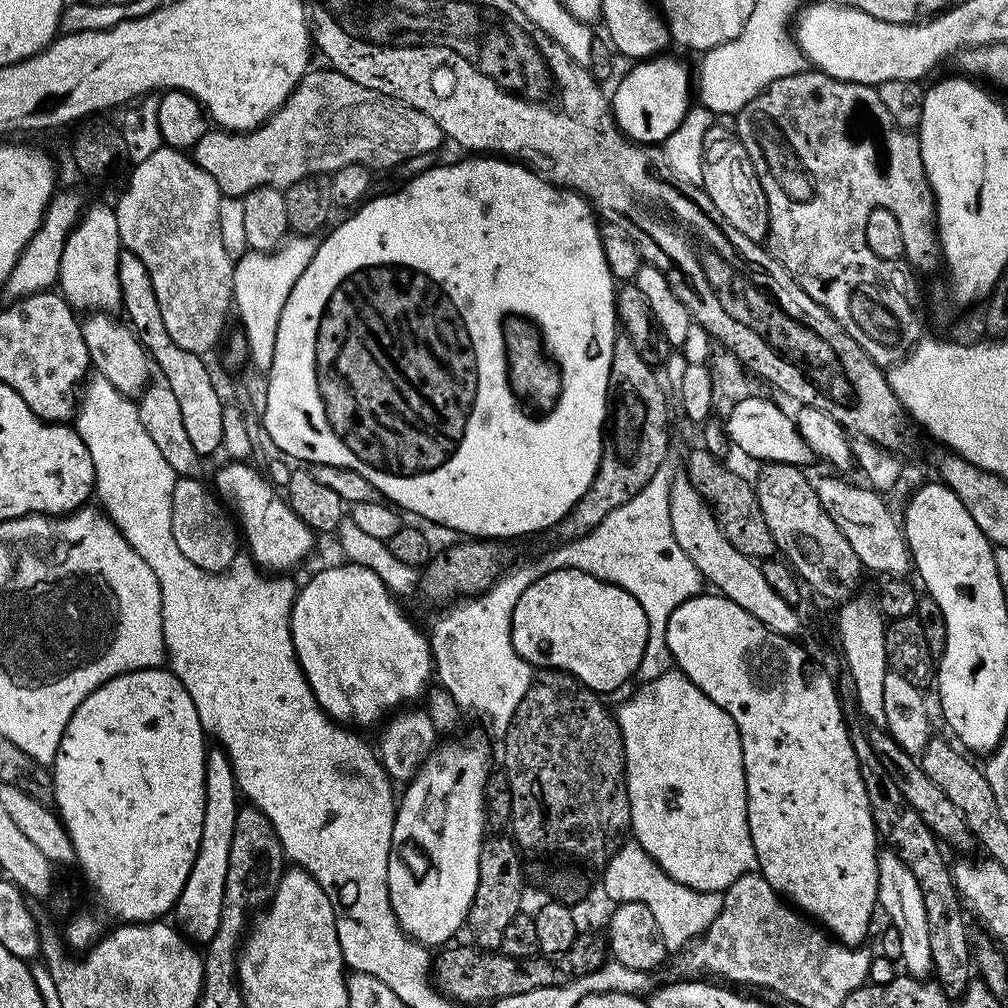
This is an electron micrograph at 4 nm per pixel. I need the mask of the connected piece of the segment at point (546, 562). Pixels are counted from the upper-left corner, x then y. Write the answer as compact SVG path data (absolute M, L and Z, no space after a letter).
M665 462L660 467L658 474L626 502L626 506L618 506L618 510L610 510L594 530L590 530L585 536L577 536L567 542L560 542L553 552L548 552L540 561L524 560L507 569L504 575L488 589L487 592L471 598L461 599L453 603L449 612L444 612L436 620L433 632L430 632L430 643L432 645L432 658L434 661L434 676L439 687L450 690L454 694L454 702L465 713L473 712L484 724L489 724L496 734L503 734L508 729L508 724L514 718L514 710L526 698L526 690L530 690L534 679L533 665L527 664L514 650L512 641L512 615L514 606L518 606L518 598L533 582L548 572L557 572L560 568L577 568L586 574L590 574L599 580L605 580L608 584L616 584L622 590L626 590L642 606L648 623L648 641L646 650L642 654L642 662L638 669L641 681L647 682L658 678L663 672L673 667L674 661L668 643L666 642L666 626L670 622L670 614L676 605L686 602L690 598L701 595L706 581L701 576L694 562L678 546L674 538L674 530L670 524L670 490L674 479L671 463Z

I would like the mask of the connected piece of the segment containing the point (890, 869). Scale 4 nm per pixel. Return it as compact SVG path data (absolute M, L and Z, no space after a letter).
M891 850L881 851L878 855L878 894L876 895L882 912L888 915L887 923L898 930L898 938L902 941L902 968L909 976L928 978L933 975L932 955L930 954L930 926L926 926L926 905L922 903L922 890L918 890L918 882L914 874L910 874L910 866L898 858Z

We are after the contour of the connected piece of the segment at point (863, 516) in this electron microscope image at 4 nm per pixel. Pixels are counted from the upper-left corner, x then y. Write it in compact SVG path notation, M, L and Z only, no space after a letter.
M828 476L815 481L819 501L824 505L824 512L830 514L846 540L850 542L861 565L876 572L875 574L905 575L911 569L911 552L907 549L903 529L899 521L892 516L885 500L875 489L864 489L848 484L842 476Z

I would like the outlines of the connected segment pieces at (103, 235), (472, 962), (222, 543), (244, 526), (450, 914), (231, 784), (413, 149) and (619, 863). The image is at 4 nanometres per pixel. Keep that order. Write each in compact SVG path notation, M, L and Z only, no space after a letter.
M111 203L96 204L77 220L62 250L58 291L73 309L88 308L92 314L112 314L121 307L118 286L118 262L122 245L119 238L116 209Z
M596 934L577 935L574 946L562 954L516 958L505 956L500 950L485 950L475 946L468 948L443 949L440 957L435 957L430 968L430 976L441 996L460 1004L491 1005L502 998L510 998L514 994L526 994L526 990L538 990L542 986L566 986L566 982L574 982L578 978L586 978L586 974L594 974L606 962L606 944Z
M181 476L176 481L172 495L172 529L178 550L182 550L182 554L203 572L222 573L238 555L238 528L233 517L214 495L213 489L209 485L207 488L196 476Z
M248 462L227 463L216 472L214 492L234 513L243 543L244 540L248 543L247 555L252 557L253 564L269 573L287 573L287 568L302 563L311 554L312 529L302 522L302 518L298 518L298 514L294 514L287 499L273 487L260 468L251 468Z
M452 738L449 744L441 743L439 747L433 751L432 755L425 760L424 764L417 770L415 777L409 781L407 781L406 787L408 788L405 792L402 792L402 795L398 800L398 807L396 810L396 821L394 822L394 826L392 827L392 845L390 846L390 858L388 859L388 893L390 894L390 902L392 903L392 909L394 910L394 914L396 915L396 921L400 923L402 926L402 930L407 932L412 939L419 942L419 944L423 944L425 946L433 946L432 944L440 944L439 946L444 946L449 943L448 940L452 935L455 934L456 931L463 929L465 927L466 921L468 919L468 911L470 910L470 906L474 902L474 890L478 886L478 858L480 857L480 847L485 842L486 839L486 831L484 832L484 791L488 788L488 748L483 744L480 740L456 740L460 738Z
M211 747L205 755L202 842L194 866L190 866L190 878L186 878L186 886L182 886L182 894L178 894L174 909L175 927L196 946L208 945L214 934L218 934L218 922L222 922L230 841L234 838L234 818L238 818L240 807L242 796L236 786L232 764L222 748Z
M327 71L305 72L300 85L292 91L288 101L259 128L254 128L251 132L209 130L204 133L203 138L196 143L194 159L202 170L214 178L225 197L242 198L250 190L258 190L262 186L283 190L294 182L302 182L307 176L324 178L342 170L342 166L351 164L361 164L369 170L392 168L423 152L432 152L440 143L445 143L446 137L438 122L434 122L434 118L426 118L422 110L414 110L400 100L366 86L358 86L358 82L346 78L340 72Z
M635 842L621 843L613 852L607 864L603 865L603 886L606 892L619 903L642 902L654 914L658 921L658 930L662 930L662 942L666 942L669 953L676 954L679 948L687 949L697 938L704 935L710 924L718 918L724 905L723 895L719 892L699 892L690 886L682 886L658 862L654 862Z

